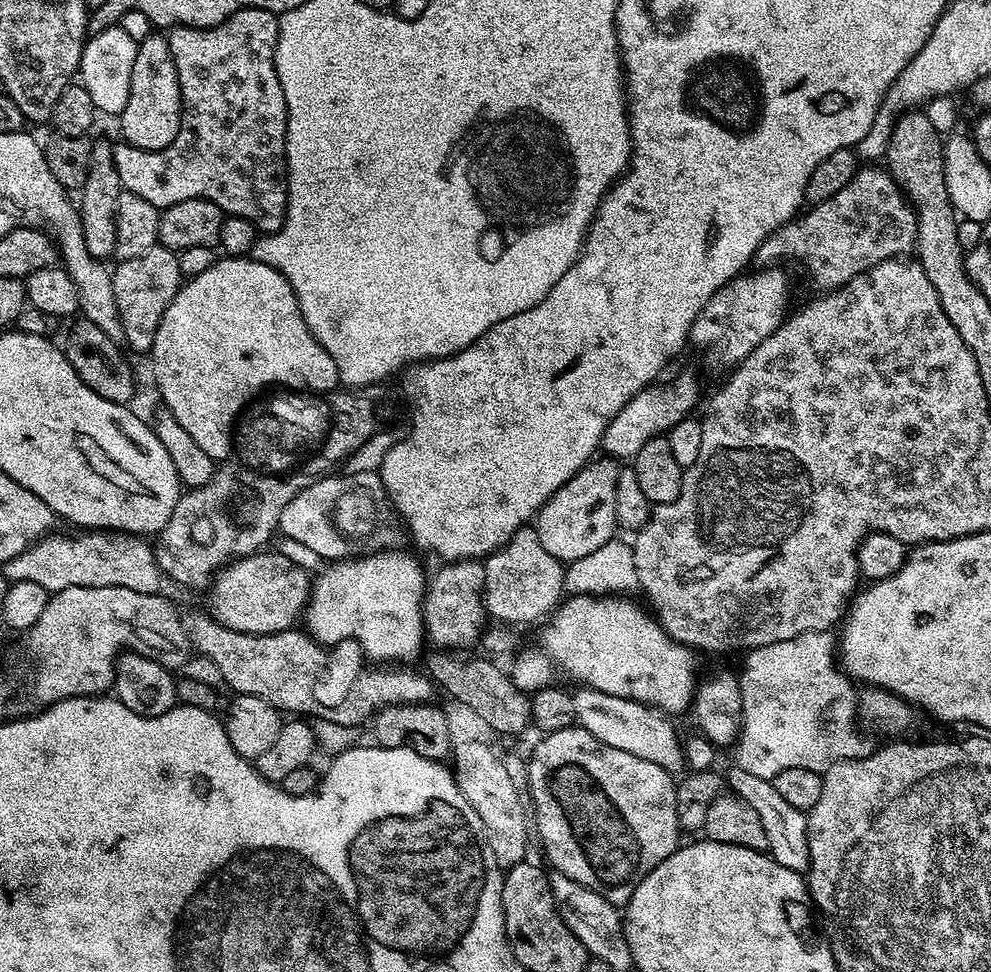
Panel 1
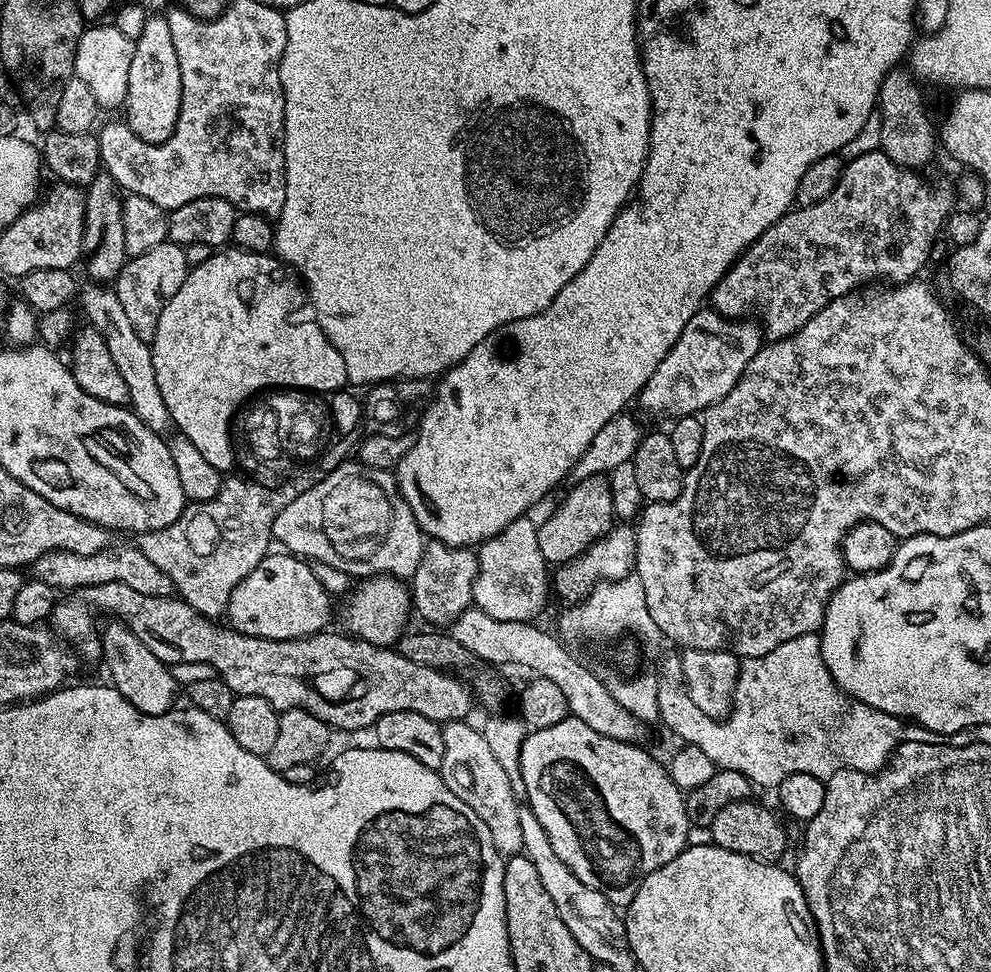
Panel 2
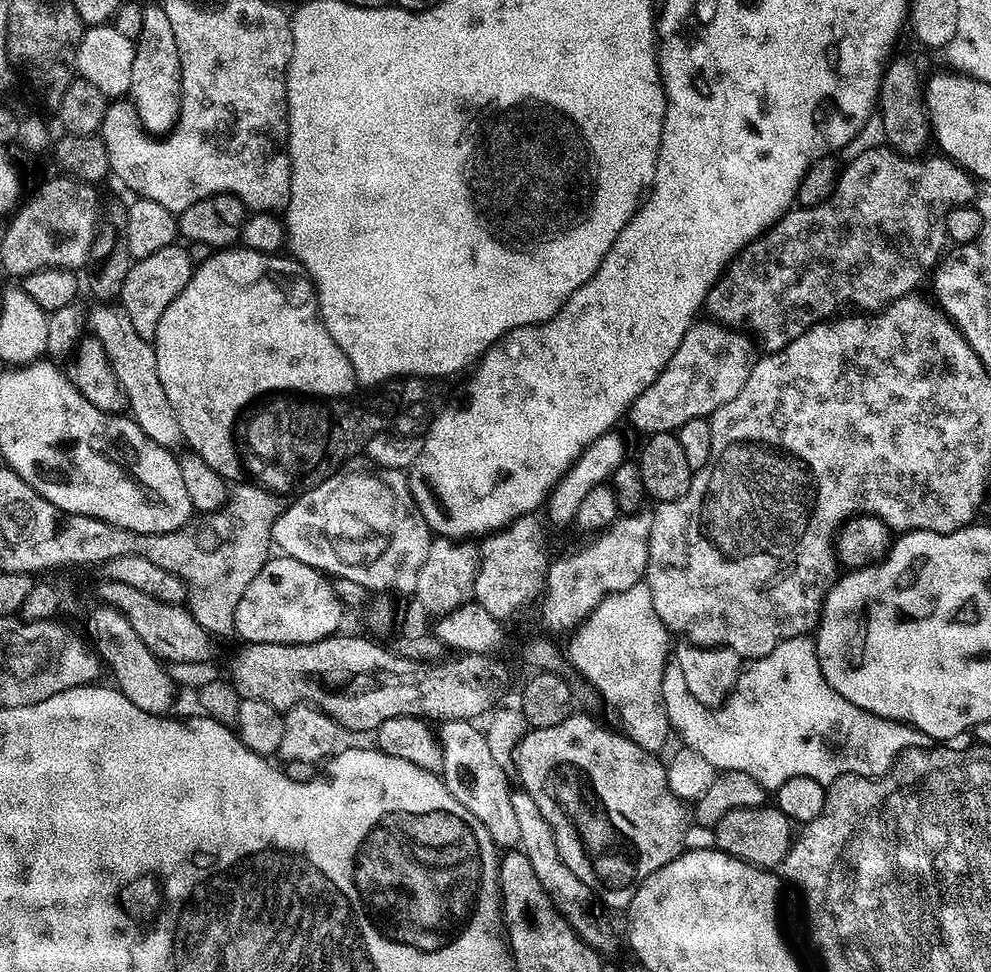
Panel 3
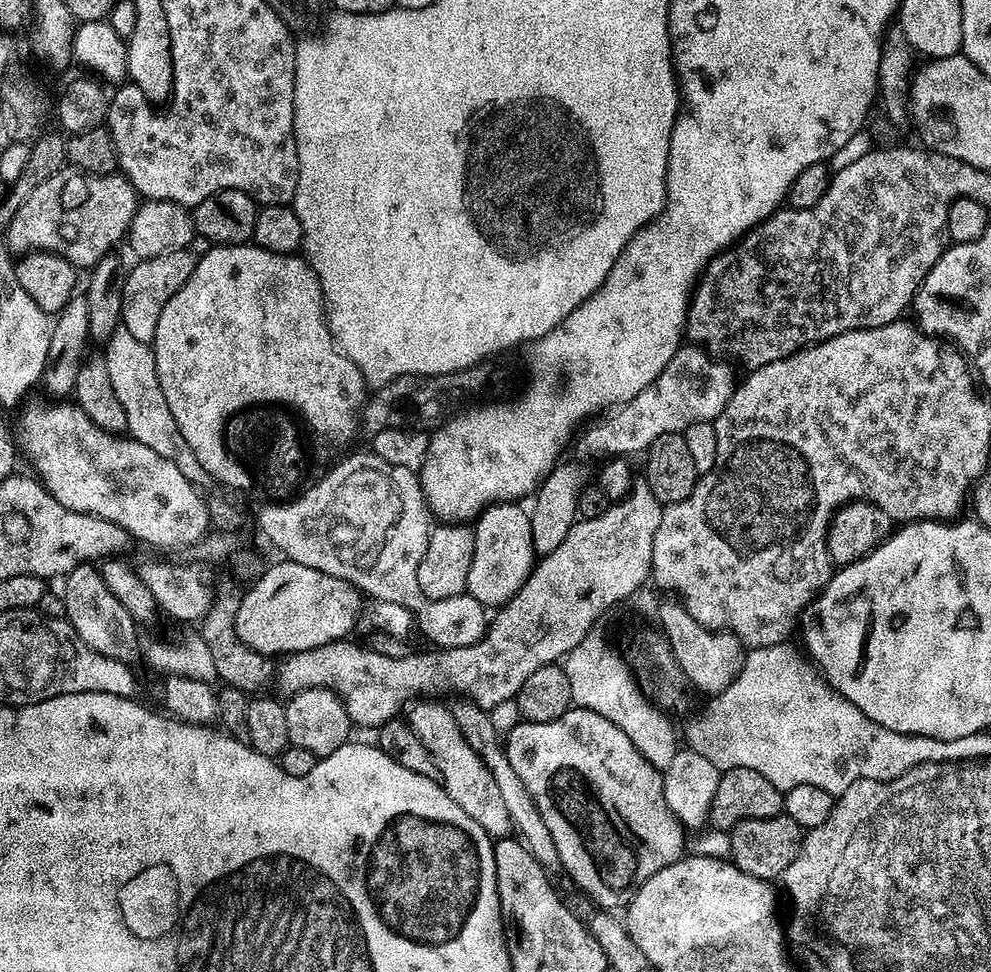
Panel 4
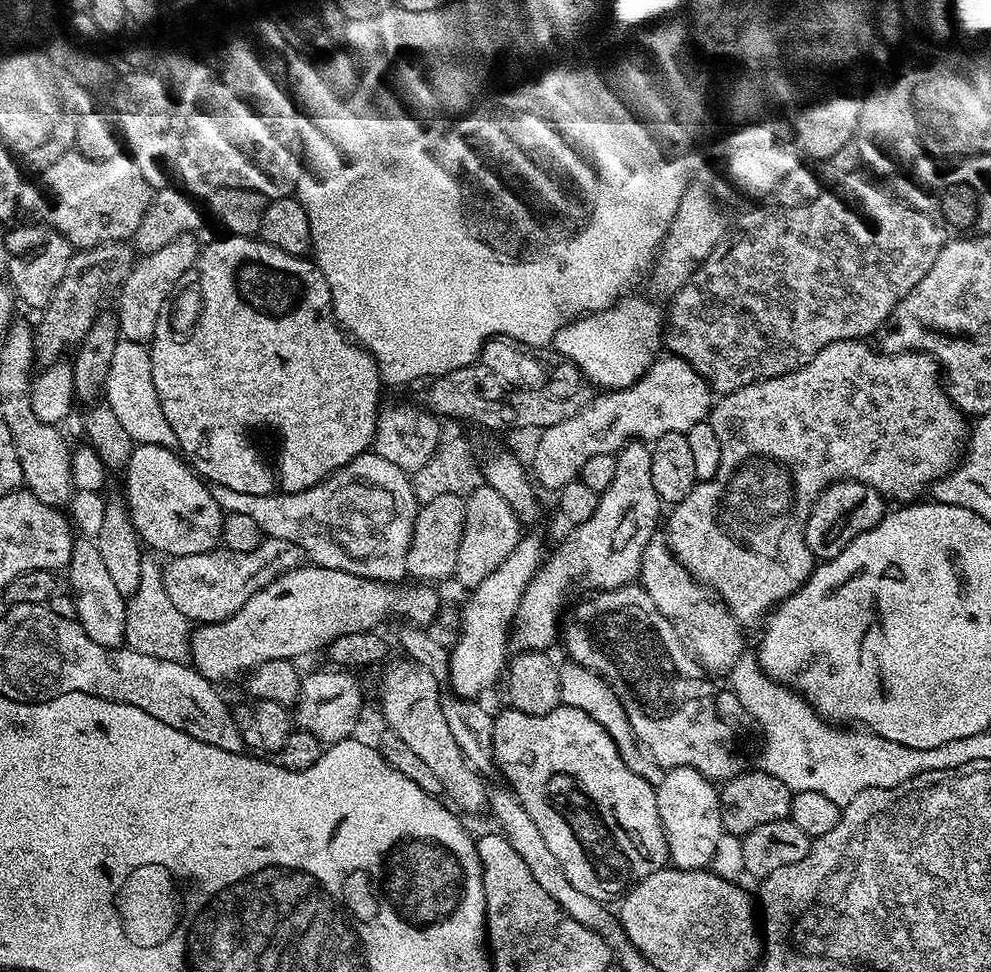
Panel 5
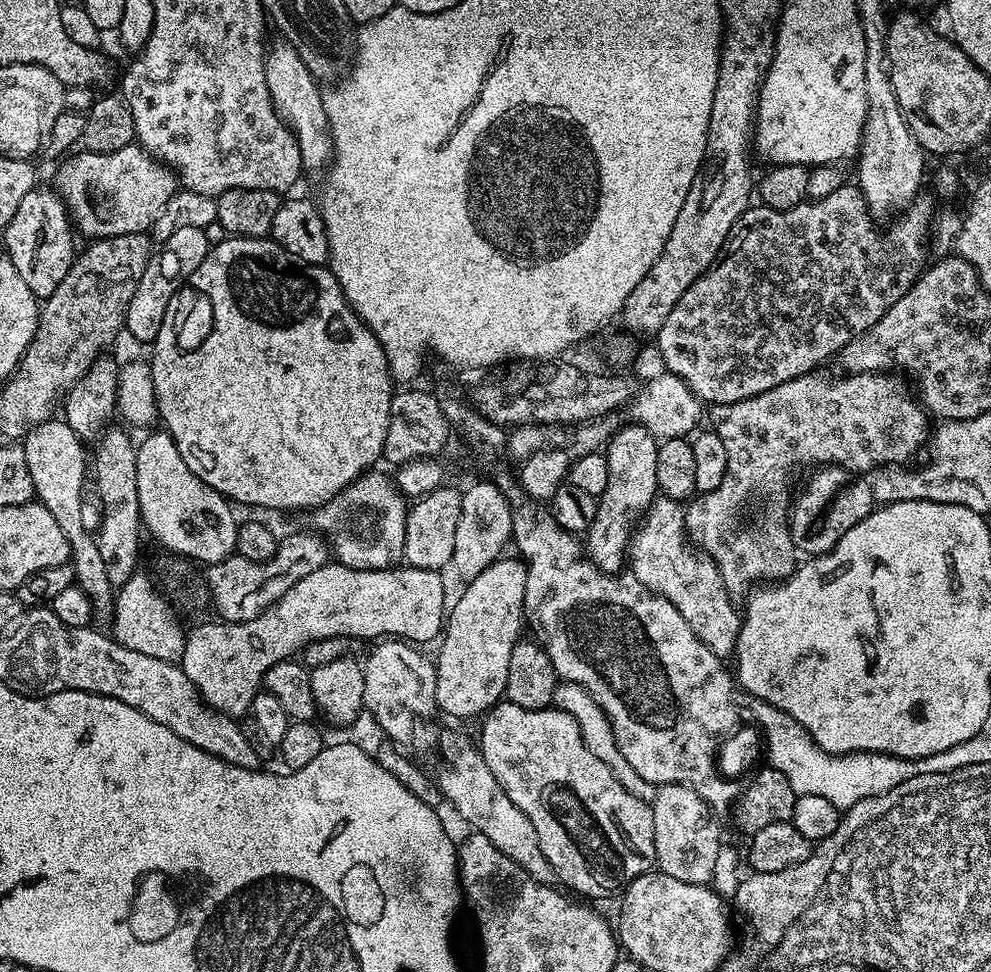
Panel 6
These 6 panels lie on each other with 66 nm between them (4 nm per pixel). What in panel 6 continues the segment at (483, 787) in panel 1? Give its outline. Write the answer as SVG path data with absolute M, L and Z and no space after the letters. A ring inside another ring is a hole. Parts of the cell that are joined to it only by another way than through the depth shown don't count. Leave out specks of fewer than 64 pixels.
M384 638L375 645L376 649L369 654L368 660L363 661L364 681L366 690L364 691L364 706L373 714L375 726L385 732L389 741L397 745L404 746L407 740L412 740L416 736L416 723L423 716L428 716L431 712L437 711L436 706L436 666L431 659L423 656L419 647L405 642L399 638Z

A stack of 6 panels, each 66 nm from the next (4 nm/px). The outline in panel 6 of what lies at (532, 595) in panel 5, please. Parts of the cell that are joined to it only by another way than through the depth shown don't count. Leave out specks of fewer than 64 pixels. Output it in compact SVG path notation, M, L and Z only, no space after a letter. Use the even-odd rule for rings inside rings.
M628 422L625 428L617 427L613 431L606 445L610 482L606 482L606 490L598 497L596 517L586 533L587 559L603 572L616 574L625 567L626 553L634 531L633 521L628 521L628 515L631 512L647 512L648 505L657 499L657 443L656 437L650 435L640 424Z

